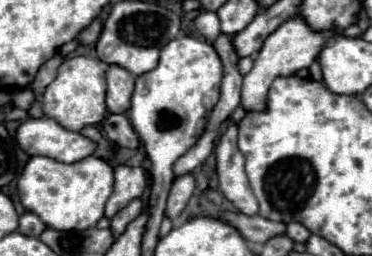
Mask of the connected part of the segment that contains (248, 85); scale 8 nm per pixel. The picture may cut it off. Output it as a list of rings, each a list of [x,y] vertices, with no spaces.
[[[291,18],[291,20],[283,22],[283,26],[279,26],[279,30],[275,30],[273,34],[267,36],[267,42],[263,44],[263,48],[259,50],[259,54],[255,58],[253,70],[243,78],[241,106],[247,112],[263,110],[271,82],[279,76],[293,76],[295,72],[309,68],[329,38],[333,38],[333,32],[315,32],[303,22],[303,18]]]

